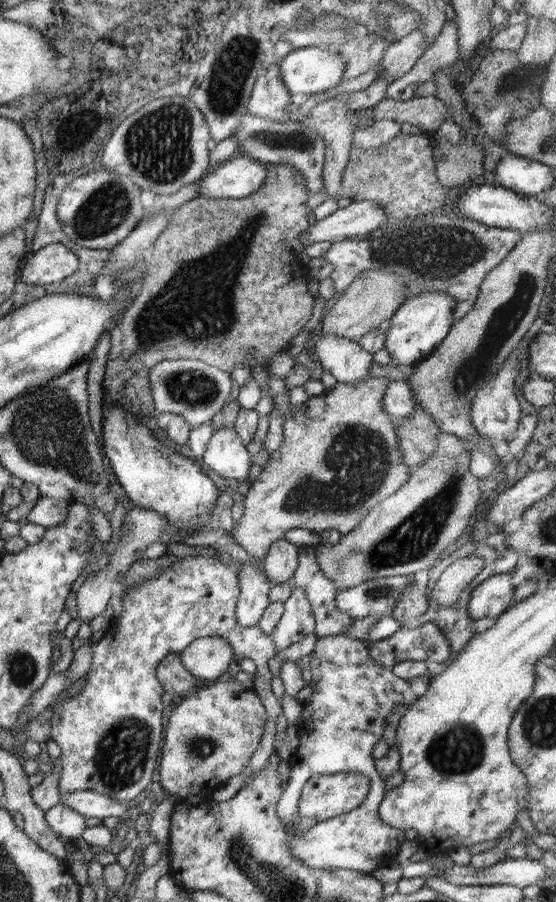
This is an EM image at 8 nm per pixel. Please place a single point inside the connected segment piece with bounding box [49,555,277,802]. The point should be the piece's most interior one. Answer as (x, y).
(110, 733)

